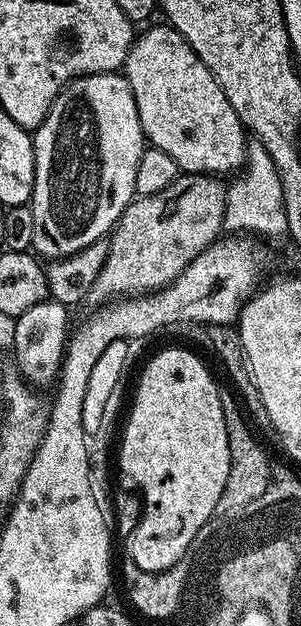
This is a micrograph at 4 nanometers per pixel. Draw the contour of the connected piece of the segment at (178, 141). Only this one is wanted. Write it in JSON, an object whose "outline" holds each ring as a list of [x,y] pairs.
{"outline":[[[152,23],[148,32],[134,37],[125,65],[144,137],[150,147],[165,150],[184,173],[236,171],[245,160],[245,129],[239,115],[193,46],[170,23],[162,23]]]}

